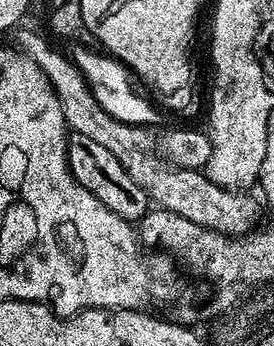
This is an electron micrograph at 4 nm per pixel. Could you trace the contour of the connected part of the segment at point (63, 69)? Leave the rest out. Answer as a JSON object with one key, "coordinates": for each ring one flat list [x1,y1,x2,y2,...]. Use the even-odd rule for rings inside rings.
{"coordinates":[[33,31,23,32,17,43,16,46,35,60,39,69,43,69,43,73,49,78,49,84,53,86,53,92,61,102,66,124,76,134,91,137,98,145,111,149,111,153,119,157,123,169,127,169,131,178,137,180,137,184,148,193,150,200,160,210,179,213,179,217,187,217,187,221,195,221,195,225,203,225,224,235,244,237,254,230,258,220,256,221,257,203,252,199,252,194,223,189,215,185,215,181,211,181,204,170,175,167,160,158,152,159,149,155,141,159,141,135,137,132,140,130,135,129,134,124,111,117,107,109,99,105,88,81,81,76,81,71,68,54,60,55,55,48,49,47,43,36,36,35]]}

